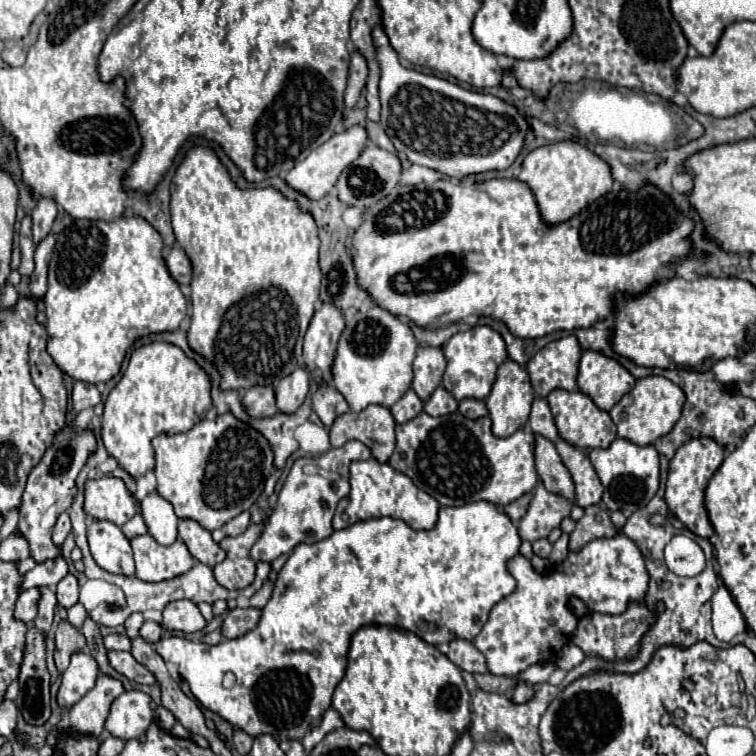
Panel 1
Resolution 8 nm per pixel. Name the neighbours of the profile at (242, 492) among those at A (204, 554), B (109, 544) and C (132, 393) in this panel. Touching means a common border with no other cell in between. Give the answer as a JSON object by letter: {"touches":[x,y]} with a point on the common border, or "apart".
{"A":{"touches":[198,523]},"B":"apart","C":{"touches":[171,435]}}

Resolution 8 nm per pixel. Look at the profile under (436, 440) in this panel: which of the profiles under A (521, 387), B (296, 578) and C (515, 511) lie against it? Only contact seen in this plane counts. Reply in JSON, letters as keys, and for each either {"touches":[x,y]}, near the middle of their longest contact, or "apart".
{"A":{"touches":[502,437]},"B":{"touches":[472,501]},"C":{"touches":[516,499]}}

